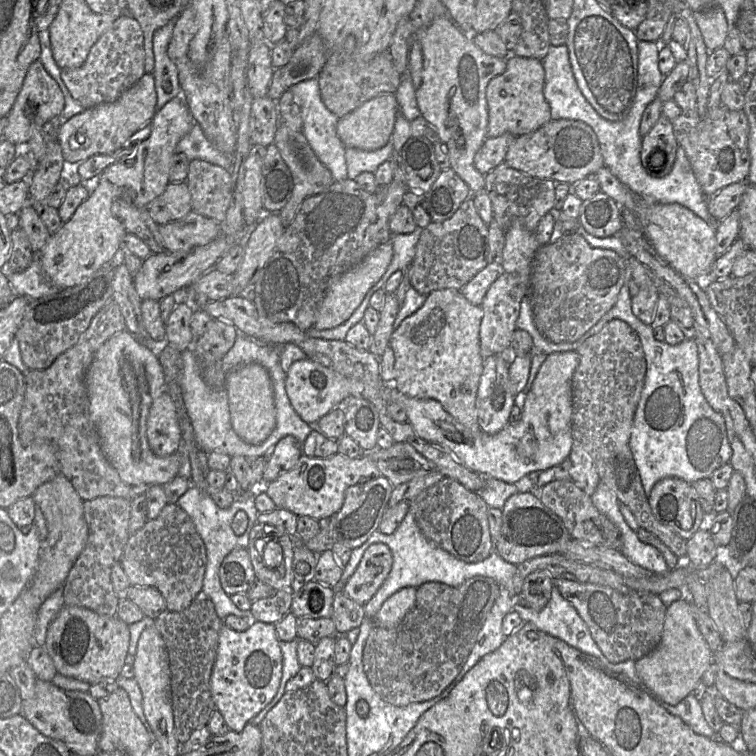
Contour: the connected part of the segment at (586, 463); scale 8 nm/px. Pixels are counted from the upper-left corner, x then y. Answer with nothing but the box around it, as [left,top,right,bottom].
[568,446,600,496]

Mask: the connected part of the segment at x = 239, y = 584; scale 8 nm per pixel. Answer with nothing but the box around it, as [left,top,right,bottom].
[220,548,257,594]

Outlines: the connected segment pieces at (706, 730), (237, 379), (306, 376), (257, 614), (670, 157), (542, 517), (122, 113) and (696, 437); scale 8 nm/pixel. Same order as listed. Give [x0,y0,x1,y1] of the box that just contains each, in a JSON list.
[[654,694,717,739],[225,364,276,444],[285,358,364,425],[252,590,293,624],[641,114,678,177],[494,492,571,565],[57,73,156,168],[516,279,733,497]]

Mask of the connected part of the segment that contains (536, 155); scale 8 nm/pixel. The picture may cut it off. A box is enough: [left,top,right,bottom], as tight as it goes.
[504,120,604,184]

